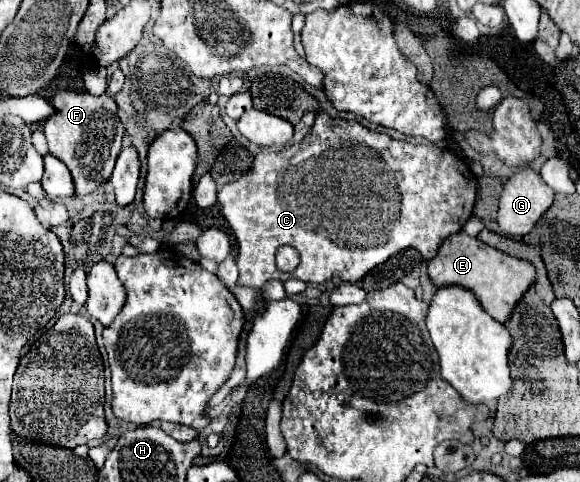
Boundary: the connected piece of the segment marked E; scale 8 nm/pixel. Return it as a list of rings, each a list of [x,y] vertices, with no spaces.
[[[463,230],[443,242],[437,256],[429,260],[427,268],[429,278],[437,288],[463,286],[471,290],[483,310],[491,318],[497,318],[497,322],[501,324],[511,316],[511,310],[515,308],[517,300],[527,292],[527,286],[531,286],[535,280],[535,268],[529,262],[503,254],[483,244],[479,238],[467,236]]]

